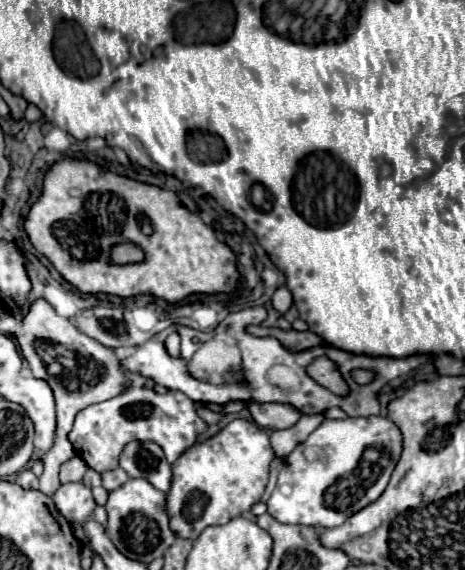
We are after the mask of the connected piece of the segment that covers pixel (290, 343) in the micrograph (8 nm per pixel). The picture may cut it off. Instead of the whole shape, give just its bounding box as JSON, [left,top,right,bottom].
[247,326,323,352]

